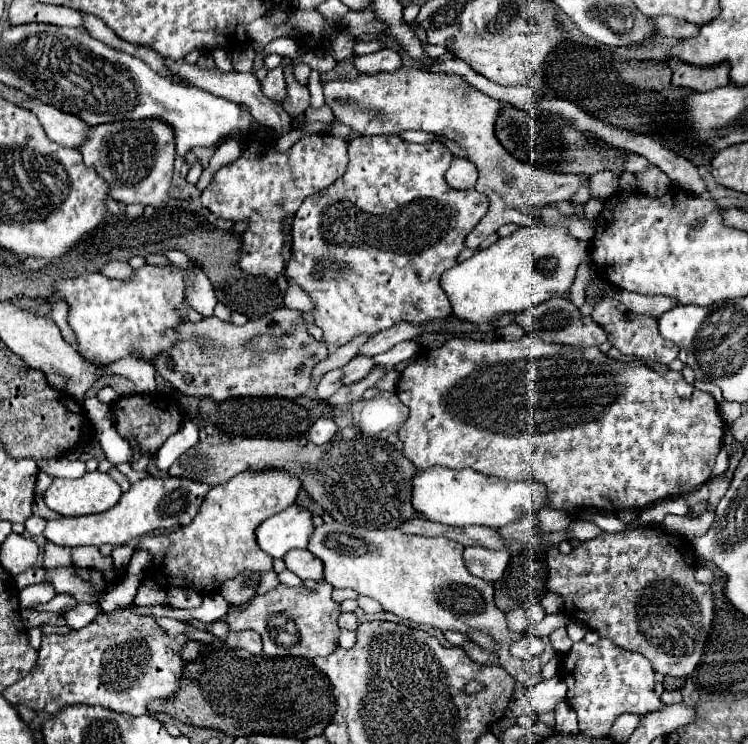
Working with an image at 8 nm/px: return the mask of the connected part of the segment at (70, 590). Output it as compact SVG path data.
M56 567L56 569L28 569L14 577L18 589L26 589L38 583L50 583L56 593L72 595L76 601L94 603L98 601L100 575L96 571L80 571L76 567Z

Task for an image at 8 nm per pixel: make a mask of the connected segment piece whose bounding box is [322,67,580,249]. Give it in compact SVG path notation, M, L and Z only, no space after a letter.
M400 67L394 73L360 75L354 81L330 81L322 87L336 121L348 123L360 135L398 135L404 129L416 129L446 135L466 147L468 159L480 173L476 191L486 195L490 201L488 213L466 237L466 247L470 249L478 249L490 233L496 233L498 227L506 223L522 227L534 225L534 215L544 205L568 201L580 187L580 175L562 175L514 159L494 137L494 121L498 109L504 105L484 93L466 89L466 85L454 81L454 77L434 77L434 73L426 73L422 67Z

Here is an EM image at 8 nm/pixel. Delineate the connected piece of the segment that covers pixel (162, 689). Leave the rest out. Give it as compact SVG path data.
M130 607L110 613L102 611L90 625L78 631L68 635L44 635L38 649L38 665L26 677L22 677L22 681L6 687L2 695L12 705L26 705L38 713L58 713L66 705L100 705L116 713L138 717L144 715L144 707L150 699L166 699L178 691L178 681L186 665L180 659L180 649L184 643L184 635L170 639L156 625L154 617L138 617L130 611Z

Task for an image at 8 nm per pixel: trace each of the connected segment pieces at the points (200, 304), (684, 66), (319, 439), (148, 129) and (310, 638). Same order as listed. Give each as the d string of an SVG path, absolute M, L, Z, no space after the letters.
M198 271L198 275L194 277L194 283L186 289L188 289L186 301L192 305L194 311L198 311L202 317L214 315L214 308L218 300L214 297L214 289L210 287L208 277L202 271Z
M678 63L672 75L672 83L676 87L684 87L692 91L712 91L716 87L724 87L730 83L728 65L692 67L688 63Z
M318 419L318 421L314 421L314 425L308 431L308 441L322 445L322 443L330 441L336 431L338 431L338 425L332 419Z
M120 121L120 123L108 123L108 125L94 125L86 133L86 141L78 145L78 151L84 157L86 167L94 167L96 173L110 185L108 195L116 199L122 205L130 203L142 203L142 205L154 205L156 209L166 205L172 171L174 171L174 157L176 157L176 145L174 135L162 121Z
M322 581L318 589L306 589L304 585L300 587L278 585L266 595L254 597L244 613L230 613L228 625L238 631L250 629L250 631L260 633L264 641L264 655L268 657L278 657L278 655L280 657L296 655L296 657L306 657L306 659L328 657L338 647L338 639L340 639L338 617L342 613L340 605L332 601L330 593L332 593L332 587L326 581Z

